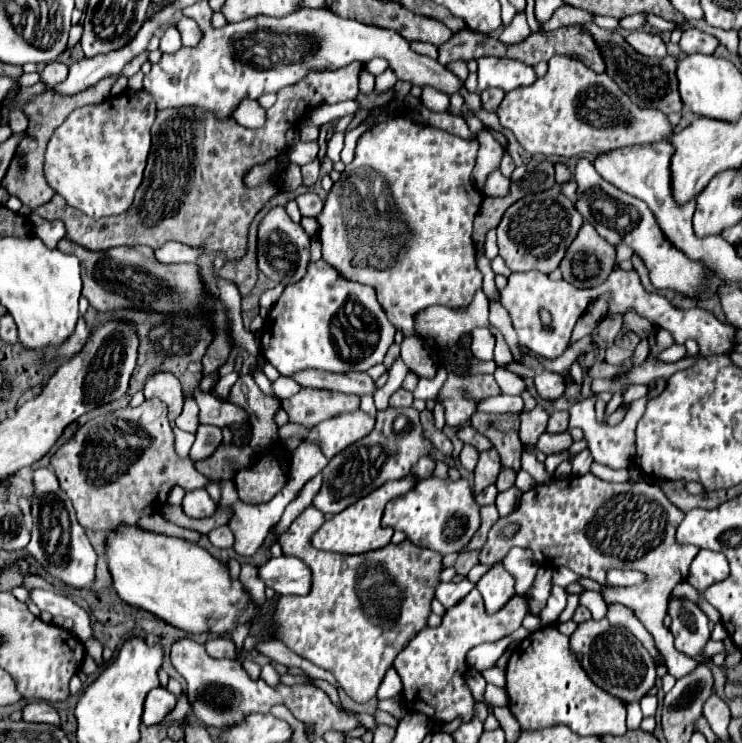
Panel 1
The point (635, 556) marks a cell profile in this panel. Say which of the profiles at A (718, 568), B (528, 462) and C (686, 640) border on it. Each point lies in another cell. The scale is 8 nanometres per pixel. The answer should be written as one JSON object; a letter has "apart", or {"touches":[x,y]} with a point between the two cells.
{"A":{"touches":[690,565]},"B":{"touches":[544,482]},"C":{"touches":[678,649]}}

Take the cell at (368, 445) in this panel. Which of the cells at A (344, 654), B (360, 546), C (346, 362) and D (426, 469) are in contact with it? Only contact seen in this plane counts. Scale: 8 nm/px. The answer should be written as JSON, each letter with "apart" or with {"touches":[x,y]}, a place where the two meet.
{"A":{"touches":[318,509]},"B":{"touches":[371,492]},"C":"apart","D":{"touches":[416,462]}}

